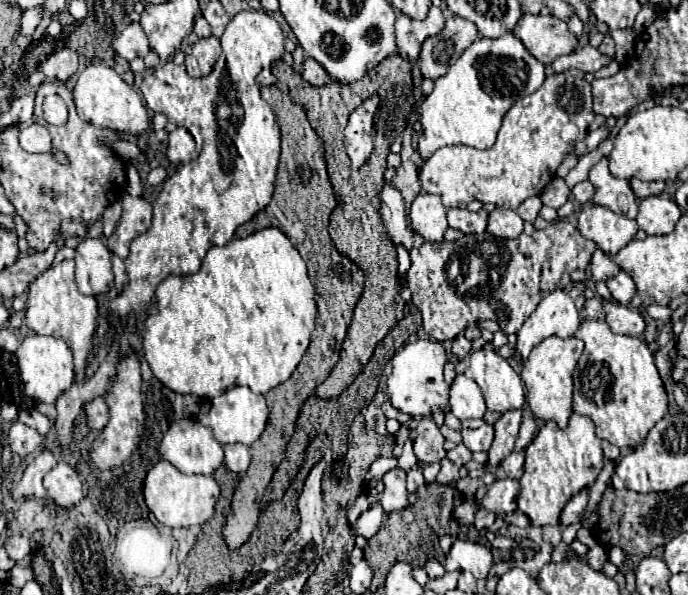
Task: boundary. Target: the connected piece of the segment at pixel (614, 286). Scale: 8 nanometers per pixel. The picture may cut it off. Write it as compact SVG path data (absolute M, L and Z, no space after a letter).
M620 271L612 279L608 279L606 285L608 285L610 293L612 293L612 299L616 299L622 305L628 305L630 299L632 299L632 295L636 293L636 285L634 285L632 277L626 271Z

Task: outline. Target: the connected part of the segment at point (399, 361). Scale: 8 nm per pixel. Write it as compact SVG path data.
M416 339L402 347L394 359L394 371L388 377L388 395L394 409L410 415L410 417L424 417L428 413L434 413L436 409L448 409L448 387L442 377L444 363L448 361L446 349L438 341L428 339Z

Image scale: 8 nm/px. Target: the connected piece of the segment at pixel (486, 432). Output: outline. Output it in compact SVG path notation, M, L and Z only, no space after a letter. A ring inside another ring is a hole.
M488 423L480 429L462 429L462 439L470 451L488 451L494 439L494 429Z

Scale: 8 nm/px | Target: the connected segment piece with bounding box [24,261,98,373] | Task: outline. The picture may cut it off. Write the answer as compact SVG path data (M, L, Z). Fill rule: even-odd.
M62 261L38 275L28 287L26 325L38 335L62 337L72 345L74 371L82 373L86 367L88 351L92 349L92 335L98 325L98 303L92 295L82 295L74 281L74 261Z

